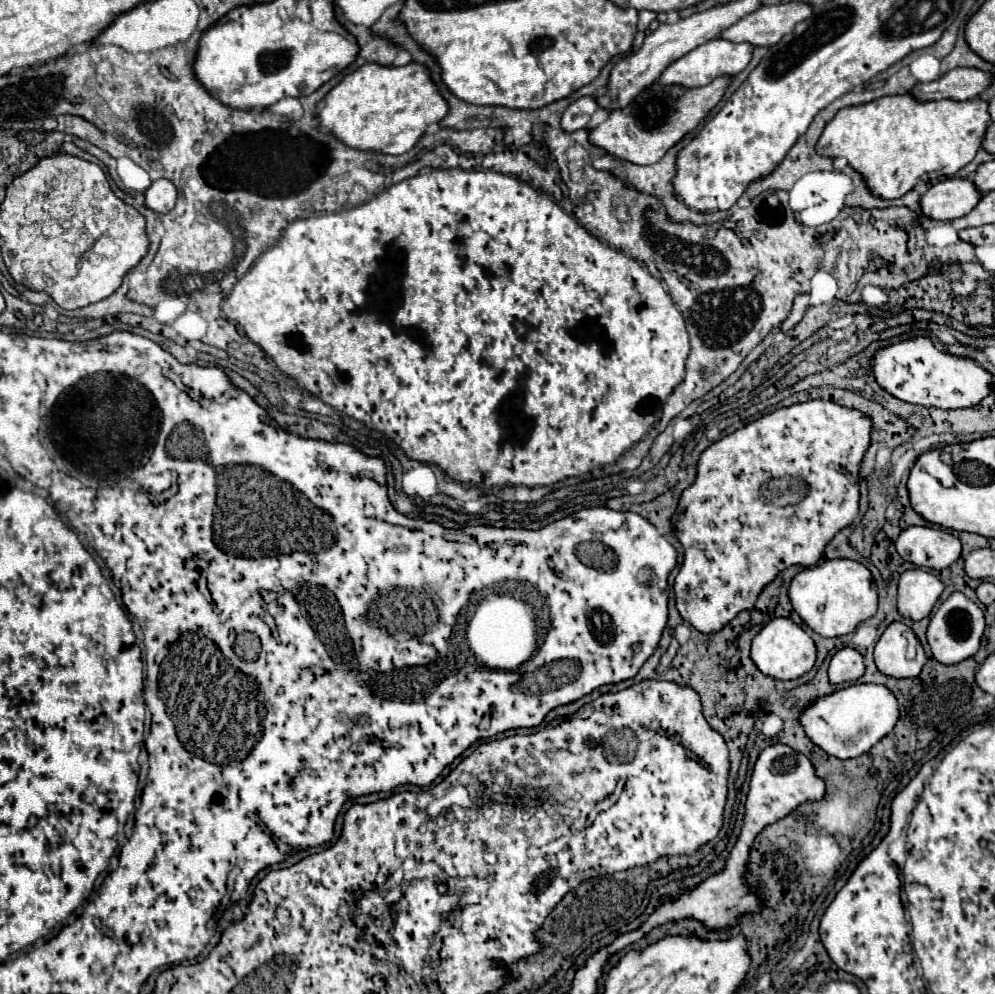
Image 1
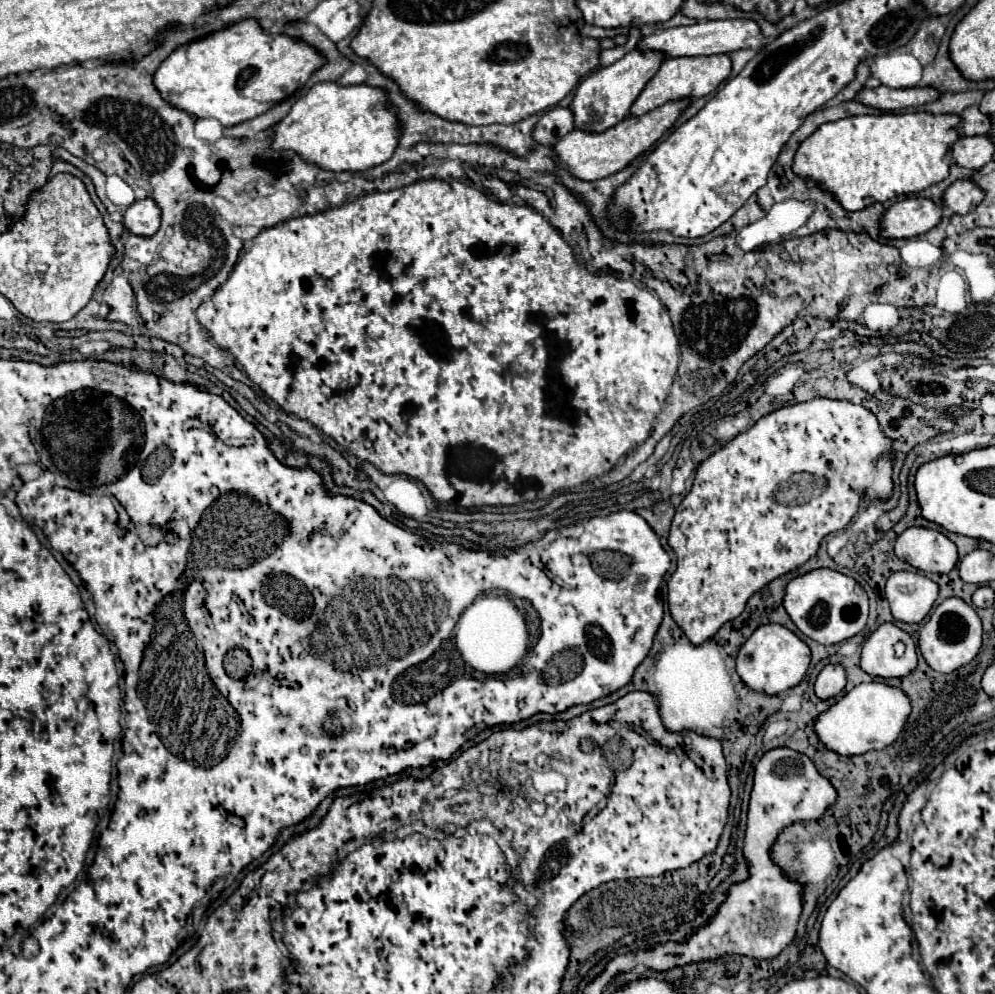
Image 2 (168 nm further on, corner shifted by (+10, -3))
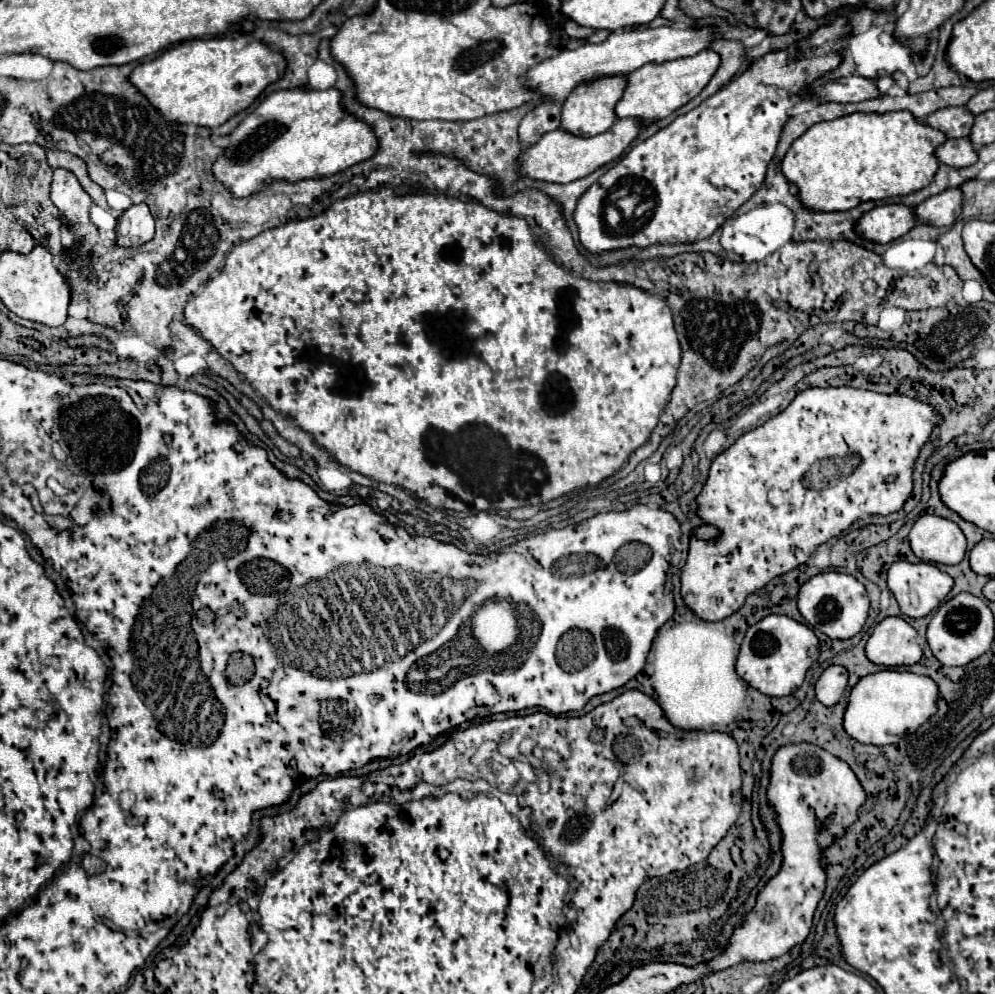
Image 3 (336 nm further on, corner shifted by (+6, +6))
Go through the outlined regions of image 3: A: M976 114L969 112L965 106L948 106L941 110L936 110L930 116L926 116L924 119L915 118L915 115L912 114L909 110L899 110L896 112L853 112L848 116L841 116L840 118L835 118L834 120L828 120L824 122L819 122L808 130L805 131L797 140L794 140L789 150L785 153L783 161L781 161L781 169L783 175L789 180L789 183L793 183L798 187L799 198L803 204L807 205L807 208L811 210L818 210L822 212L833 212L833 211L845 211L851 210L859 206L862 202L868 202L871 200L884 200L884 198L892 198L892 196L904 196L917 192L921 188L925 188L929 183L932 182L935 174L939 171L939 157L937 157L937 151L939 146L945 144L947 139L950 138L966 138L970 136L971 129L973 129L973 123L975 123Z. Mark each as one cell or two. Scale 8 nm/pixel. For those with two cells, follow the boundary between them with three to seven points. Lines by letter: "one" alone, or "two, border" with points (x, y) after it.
A: two, border (923, 121), (936, 127), (947, 138)

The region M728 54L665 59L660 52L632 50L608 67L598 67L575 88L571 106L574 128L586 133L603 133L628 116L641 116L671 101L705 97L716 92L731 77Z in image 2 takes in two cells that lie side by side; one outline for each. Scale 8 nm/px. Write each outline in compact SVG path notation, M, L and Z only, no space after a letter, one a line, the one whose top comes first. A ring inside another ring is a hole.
M632 50L608 67L598 67L594 72L582 78L575 88L571 106L574 128L586 133L603 133L629 116L631 105L641 94L647 82L657 73L665 60L660 52Z
M728 54L665 59L657 73L647 82L641 94L631 105L629 116L645 115L648 111L671 101L686 98L694 102L695 99L705 97L712 92L715 93L731 77L731 72L732 63Z

